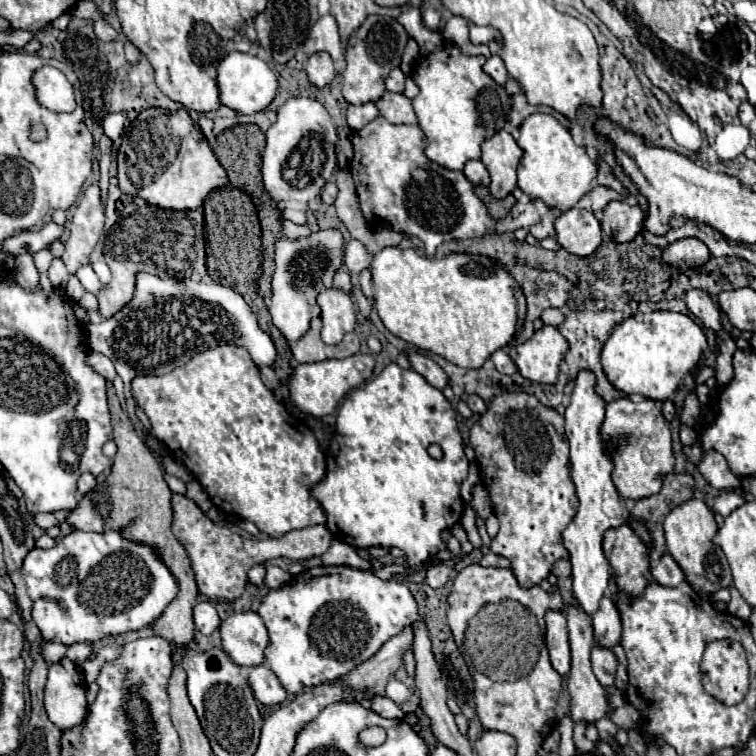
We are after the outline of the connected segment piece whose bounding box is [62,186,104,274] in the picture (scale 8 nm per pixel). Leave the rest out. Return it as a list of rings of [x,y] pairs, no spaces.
[[[90,186],[80,202],[76,204],[76,212],[70,226],[70,240],[66,242],[66,250],[62,254],[62,262],[68,272],[74,274],[80,266],[88,264],[88,254],[96,246],[104,226],[104,206],[100,202],[98,186]]]

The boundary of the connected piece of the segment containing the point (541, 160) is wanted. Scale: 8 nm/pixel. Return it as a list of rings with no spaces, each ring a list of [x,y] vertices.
[[[532,114],[528,116],[520,126],[520,138],[518,146],[524,150],[524,156],[518,166],[518,188],[532,200],[542,200],[550,208],[558,208],[560,212],[566,212],[578,204],[578,200],[590,192],[590,182],[596,176],[596,164],[588,158],[586,150],[576,146],[570,132],[550,114]]]

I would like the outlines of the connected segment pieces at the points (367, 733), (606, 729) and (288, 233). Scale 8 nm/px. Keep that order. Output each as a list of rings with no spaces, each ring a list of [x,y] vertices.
[[[366,728],[360,732],[358,740],[364,748],[376,748],[386,740],[386,732],[382,728]]]
[[[598,720],[596,722],[596,728],[598,728],[598,734],[602,740],[610,742],[610,738],[616,734],[618,728],[614,728],[614,724],[610,724],[610,720]]]
[[[286,220],[284,224],[282,224],[282,232],[284,232],[284,236],[288,238],[288,240],[300,240],[300,238],[306,238],[306,236],[310,236],[312,234],[312,230],[308,228],[308,226],[298,226],[298,224],[294,224],[294,222],[290,222],[290,220]]]

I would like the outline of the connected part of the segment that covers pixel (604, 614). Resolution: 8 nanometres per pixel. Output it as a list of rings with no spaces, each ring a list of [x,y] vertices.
[[[610,596],[602,598],[600,610],[592,616],[592,626],[594,626],[594,644],[596,646],[614,648],[616,644],[620,644],[622,622],[620,622],[620,614]]]

